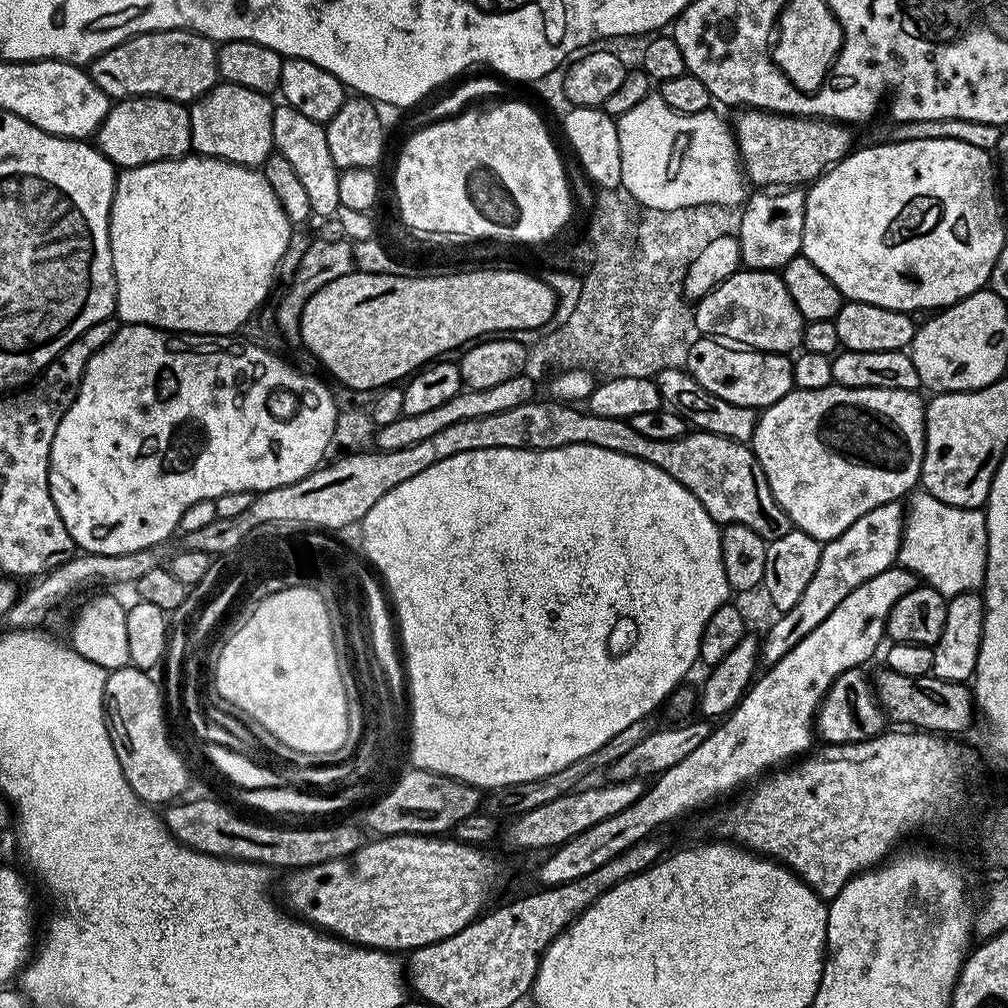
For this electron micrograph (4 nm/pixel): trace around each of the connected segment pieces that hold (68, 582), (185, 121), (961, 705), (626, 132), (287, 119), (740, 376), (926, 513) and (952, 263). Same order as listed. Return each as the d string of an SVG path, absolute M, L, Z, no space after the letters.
M169 543L155 544L152 547L144 547L142 550L132 551L129 555L94 555L92 553L83 553L73 556L67 560L66 563L59 564L58 567L52 568L51 571L45 573L44 577L37 579L25 593L24 591L17 597L14 606L7 612L4 617L5 623L11 629L18 628L30 628L35 629L41 627L41 624L50 614L50 612L58 605L64 603L68 596L76 593L82 589L86 583L98 582L100 580L104 582L114 582L116 584L134 584L138 578L142 578L147 571L151 571L158 568L165 567L169 561L172 560L174 555L173 548L171 549Z
M131 96L129 100L115 101L95 133L94 144L100 149L100 153L120 170L137 168L159 160L177 160L180 156L189 155L192 148L189 105L179 104L165 96Z
M884 666L876 680L874 676L874 691L885 717L896 723L893 725L933 734L960 734L956 732L964 732L972 724L974 697L967 683L946 682L931 674L906 678L906 674L894 674Z
M659 94L642 98L638 106L626 110L616 120L618 130L618 146L622 150L622 178L623 191L629 192L633 201L644 200L644 204L651 204L657 208L698 207L703 204L717 204L718 207L735 209L743 205L746 199L744 184L745 171L741 165L740 152L736 145L733 129L716 110L699 112L698 114L682 114L678 110L670 110L666 102L662 102Z
M277 103L272 110L272 146L298 173L312 207L312 216L335 217L336 211L340 208L338 178L341 169L336 167L333 155L330 154L325 125L314 122L314 118L306 118L306 114L294 110L294 106Z
M701 335L694 346L690 346L686 370L695 378L698 386L710 390L710 394L718 394L718 398L726 398L726 402L757 410L769 408L794 388L792 360L787 355L733 346L706 335Z
M917 491L906 504L904 537L900 543L898 560L927 587L938 590L938 594L942 594L946 598L957 596L963 592L975 592L983 589L986 562L988 561L988 517L979 508L950 506L926 491Z
M900 140L897 144L876 144L873 148L858 148L828 168L807 189L802 255L814 262L814 266L818 266L818 270L822 270L822 274L826 274L830 282L834 282L834 286L838 286L845 301L857 300L899 312L916 314L919 308L943 310L957 304L962 298L981 291L991 281L994 262L998 262L998 254L1002 254L1002 246L1006 243L1004 208L1000 205L1000 196L996 193L995 182L992 181L993 153L988 153L986 149L979 148L968 140Z

